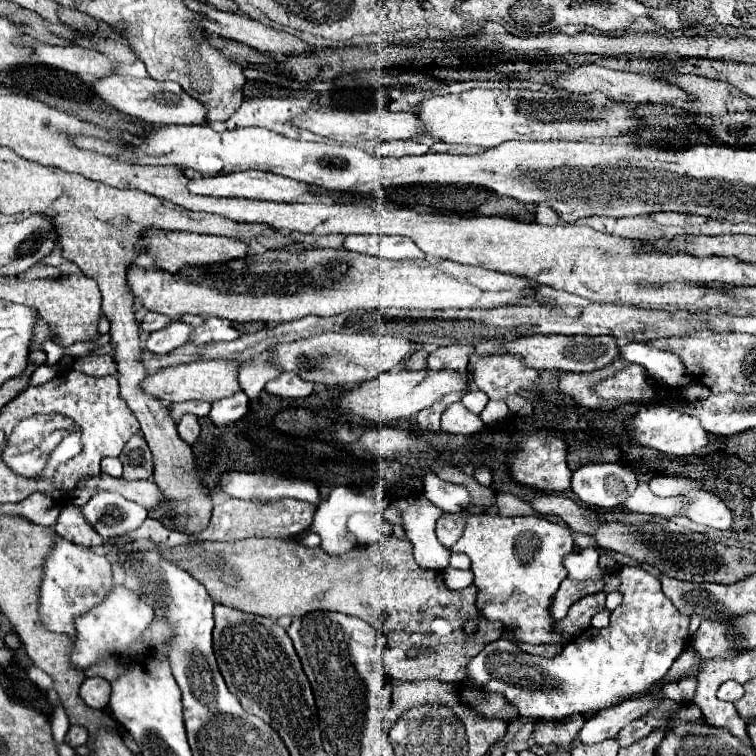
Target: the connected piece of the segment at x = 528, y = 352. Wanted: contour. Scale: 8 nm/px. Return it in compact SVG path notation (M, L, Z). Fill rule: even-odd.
M533 334L505 344L511 354L523 356L523 362L535 370L563 370L563 372L593 372L609 366L619 356L619 344L613 336L561 336L561 334Z

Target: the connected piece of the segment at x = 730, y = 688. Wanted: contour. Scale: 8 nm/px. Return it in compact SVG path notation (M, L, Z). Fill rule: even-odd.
M733 680L725 682L725 684L717 690L717 698L719 698L719 700L725 700L725 702L735 702L735 700L739 700L741 696L743 696L743 686L741 686L739 682L733 682Z

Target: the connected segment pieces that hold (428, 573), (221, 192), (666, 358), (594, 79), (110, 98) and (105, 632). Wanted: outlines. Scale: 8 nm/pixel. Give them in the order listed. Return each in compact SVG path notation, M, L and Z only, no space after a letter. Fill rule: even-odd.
M389 536L373 546L355 546L353 550L331 556L321 546L307 548L293 538L245 538L237 542L227 542L223 562L227 568L239 574L237 586L227 586L219 580L219 570L215 566L207 568L201 560L203 554L191 554L187 546L181 546L179 554L171 554L163 550L163 554L179 564L183 570L193 574L211 594L215 602L223 602L225 606L233 606L245 612L253 612L259 616L303 616L313 610L333 610L357 616L369 622L373 628L387 636L387 650L383 652L383 670L389 678L395 680L423 680L423 678L439 678L441 682L463 682L467 678L469 660L483 650L489 642L497 640L503 634L501 622L489 622L483 618L481 610L477 610L475 598L477 588L469 586L467 590L449 590L443 582L443 574L439 570L425 570L417 566L413 558L413 546L407 538ZM473 620L477 630L473 636L465 634L465 624ZM409 650L421 650L421 656L409 658Z
M245 170L245 172L233 172L213 178L191 178L187 184L191 194L199 196L213 196L213 198L251 198L251 200L271 200L271 202L297 202L299 196L309 192L307 184L301 184L297 180L277 176L271 172L257 172L257 170Z
M633 342L627 346L621 346L621 358L625 358L627 362L645 366L649 374L665 388L685 386L693 380L689 370L685 370L685 364L677 358L677 354L659 350L651 344Z
M595 64L589 66L579 66L571 68L567 72L561 72L553 82L555 88L575 92L575 94L589 94L589 92L601 92L607 98L615 102L635 102L635 104L673 104L673 102L685 102L685 92L677 86L671 86L663 80L657 80L651 74L629 74L629 72L617 72L617 70L607 70Z
M109 74L105 78L95 80L93 84L95 94L99 94L99 98L131 116L149 124L205 124L205 114L207 108L197 102L195 98L191 98L177 82L159 82L153 78L135 78L135 76L125 76L125 74Z
M115 586L97 608L75 618L77 636L75 636L75 646L71 650L71 664L85 670L107 654L131 656L131 652L127 652L129 646L137 644L139 636L151 622L153 622L153 608L141 602L129 588Z

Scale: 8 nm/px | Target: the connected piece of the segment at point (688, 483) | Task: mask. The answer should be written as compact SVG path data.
M655 476L651 482L651 492L655 496L679 496L687 494L689 490L703 490L703 486L699 482L673 476Z

